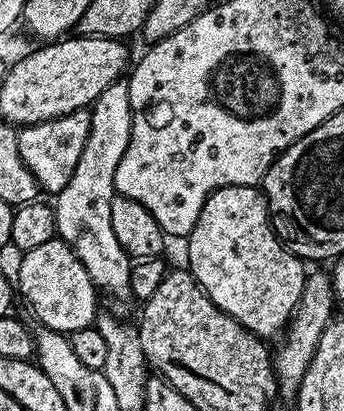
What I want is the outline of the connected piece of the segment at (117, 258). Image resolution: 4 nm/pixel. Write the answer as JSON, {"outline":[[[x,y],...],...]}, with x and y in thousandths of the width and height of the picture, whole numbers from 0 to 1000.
{"outline":[[[352,192],[311,207],[297,231],[267,248],[250,353],[238,358],[215,426],[203,426],[203,445],[192,445],[192,455],[180,455],[180,465],[157,479],[172,584],[221,613],[238,650],[250,650],[294,715],[317,713],[337,732],[375,735],[387,730],[378,698],[387,637],[331,574],[320,545],[320,494],[340,477],[331,416],[343,416],[343,397],[355,397],[355,377],[366,377],[381,316],[378,212],[369,195]]]}

